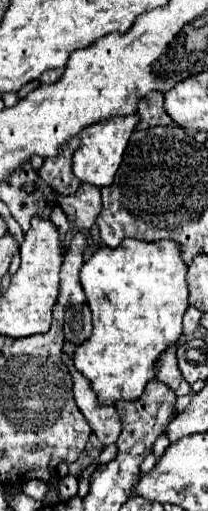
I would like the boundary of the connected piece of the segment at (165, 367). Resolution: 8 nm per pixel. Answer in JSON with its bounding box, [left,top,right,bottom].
[157,344,191,396]

